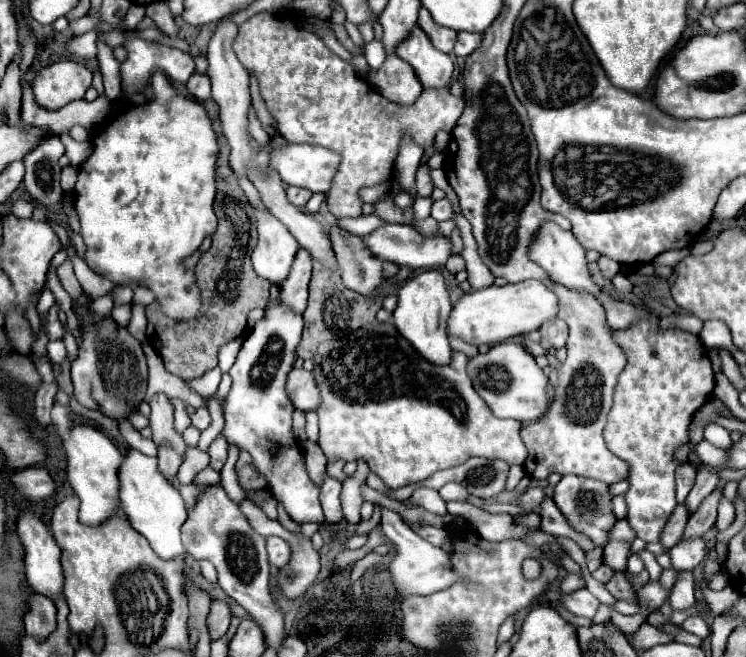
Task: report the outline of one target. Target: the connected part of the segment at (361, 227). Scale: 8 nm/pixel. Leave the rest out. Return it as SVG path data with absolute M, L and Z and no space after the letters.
M368 214L368 216L354 218L354 220L336 220L336 224L356 236L366 236L366 234L372 234L374 230L378 230L380 226L384 226L386 222L376 214Z

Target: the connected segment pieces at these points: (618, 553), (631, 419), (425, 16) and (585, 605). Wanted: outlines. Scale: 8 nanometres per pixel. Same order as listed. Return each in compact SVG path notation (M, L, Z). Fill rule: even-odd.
M612 542L610 546L604 548L604 556L606 556L606 562L608 566L614 570L614 572L622 572L626 570L626 560L630 556L630 544L628 542Z
M652 315L616 332L628 364L616 384L614 406L604 428L608 450L630 466L626 476L630 488L624 494L628 506L626 520L644 542L658 542L666 520L676 508L676 468L684 462L676 460L674 454L682 444L688 444L688 426L698 408L710 400L716 384L702 340L678 328L662 330L659 321Z
M420 8L418 26L426 32L426 36L430 38L430 42L432 42L432 46L434 46L436 50L446 52L446 54L452 52L452 48L454 48L454 40L456 40L456 32L450 30L450 28L446 28L446 26L436 24L426 8Z
M586 588L576 590L576 592L568 594L568 596L562 596L562 604L564 604L564 608L568 608L572 614L584 616L584 618L588 618L588 620L594 618L594 614L596 614L596 610L598 610L598 606L600 606L598 598L594 598Z

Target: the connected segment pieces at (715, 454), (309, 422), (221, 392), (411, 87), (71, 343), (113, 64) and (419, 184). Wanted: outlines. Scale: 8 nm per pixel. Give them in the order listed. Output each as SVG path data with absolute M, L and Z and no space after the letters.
M703 439L696 447L695 451L699 456L701 463L714 466L724 467L727 461L728 451L720 450L714 445Z
M316 412L306 414L306 436L312 442L318 440L318 414Z
M224 373L222 375L220 385L216 392L216 395L218 396L218 400L220 402L222 409L224 408L225 398L228 395L228 392L230 391L231 384L232 384L232 379L230 375L228 373Z
M398 56L386 58L384 66L380 70L372 70L368 74L368 82L376 92L380 92L384 98L396 102L396 104L414 104L416 98L422 92L422 86L418 84L418 78L414 76L414 70L400 60Z
M64 325L64 328L66 330L64 337L63 337L63 342L65 343L67 352L68 352L68 358L72 358L72 361L76 359L78 355L78 346L75 341L75 338L73 337L71 331Z
M98 40L98 64L100 64L100 72L104 78L104 88L106 88L106 98L110 102L118 100L122 96L122 88L120 88L120 64L116 62L112 48L106 46L102 40Z
M420 166L418 172L416 172L416 196L418 198L424 198L424 196L432 194L434 184L432 184L432 178L430 178L428 170L430 170L428 166Z

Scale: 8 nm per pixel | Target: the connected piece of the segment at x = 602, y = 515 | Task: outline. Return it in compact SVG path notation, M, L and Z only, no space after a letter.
M564 474L554 490L554 502L562 510L562 514L570 520L574 530L584 532L598 546L602 546L606 542L608 530L616 522L610 500L612 500L612 496L608 494L608 484L604 484L600 480L592 480L592 478L582 478L576 474Z

